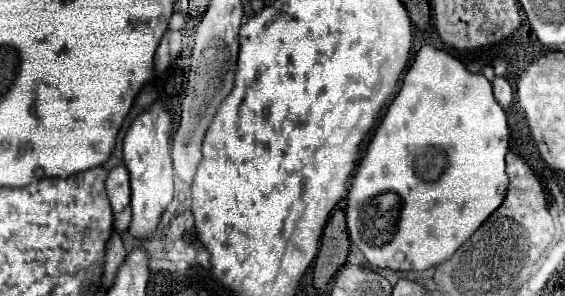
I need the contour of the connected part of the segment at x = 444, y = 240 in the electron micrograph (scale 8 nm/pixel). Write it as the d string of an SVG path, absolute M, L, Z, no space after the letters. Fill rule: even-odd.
M423 45L351 181L347 197L347 229L351 241L371 265L395 271L425 271L451 259L503 203L509 185L505 173L507 149L509 125L505 111L495 103L491 83L483 75L469 73L449 53ZM435 155L443 155L443 171L435 169Z

